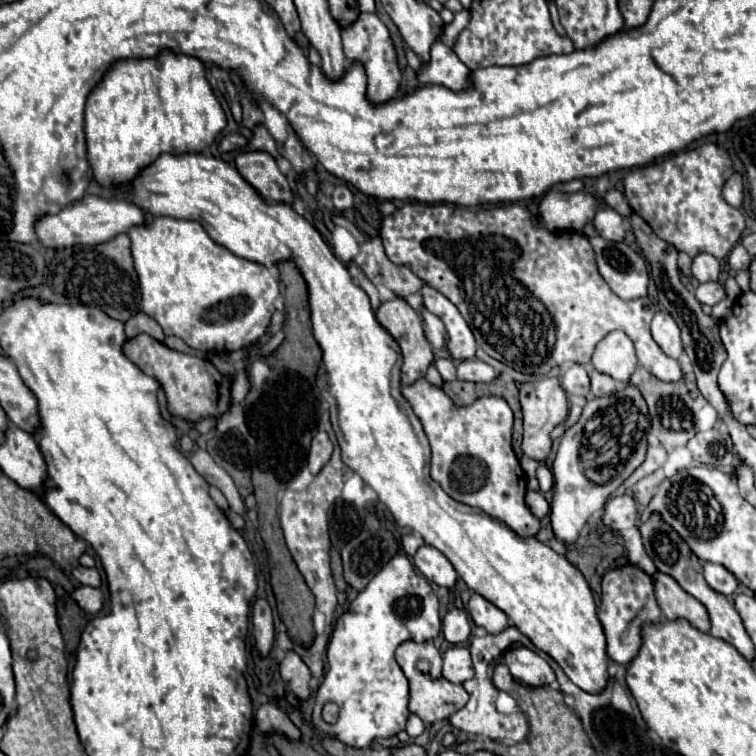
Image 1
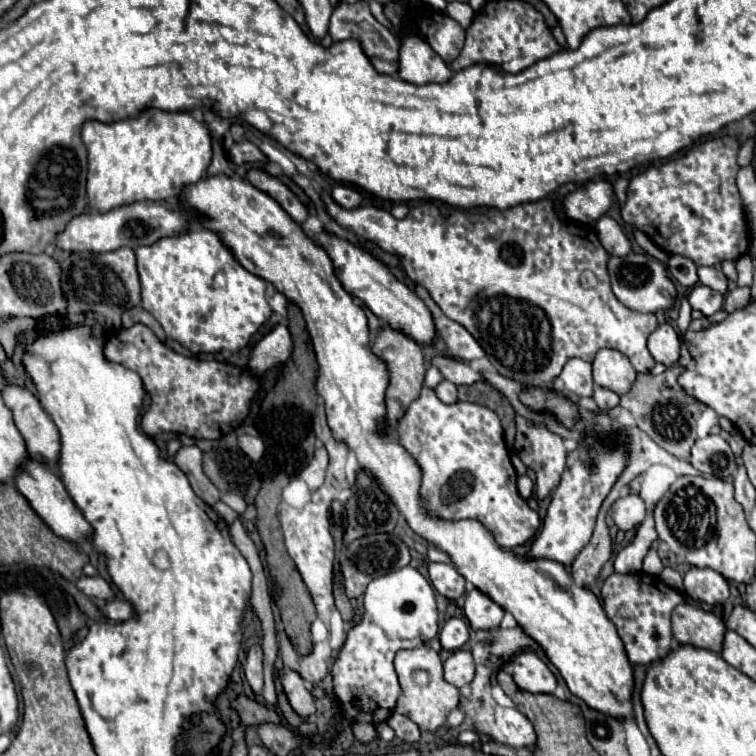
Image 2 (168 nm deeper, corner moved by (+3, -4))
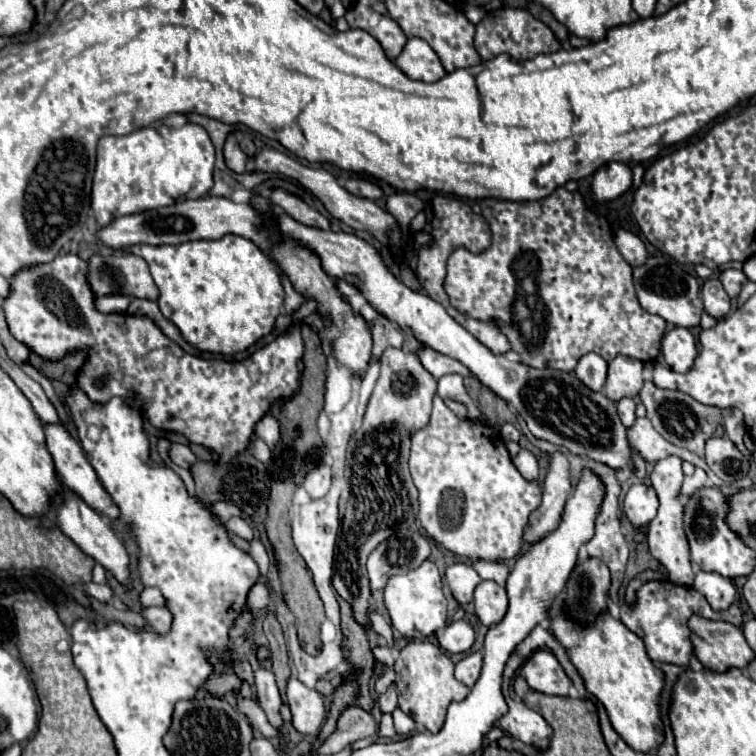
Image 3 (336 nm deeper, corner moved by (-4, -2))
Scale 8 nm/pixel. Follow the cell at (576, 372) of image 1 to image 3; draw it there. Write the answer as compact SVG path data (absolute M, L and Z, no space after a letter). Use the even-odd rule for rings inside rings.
M587 353L579 359L579 363L575 367L575 375L589 389L601 391L605 377L607 377L607 361L601 359L597 353Z

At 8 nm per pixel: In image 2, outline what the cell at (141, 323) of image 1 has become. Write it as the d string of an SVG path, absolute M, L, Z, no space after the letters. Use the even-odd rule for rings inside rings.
M132 307L132 309L126 309L126 311L122 313L122 327L124 327L124 329L132 327L134 323L144 323L146 327L150 327L150 329L154 331L154 335L156 335L160 341L166 341L166 335L164 335L160 323L158 323L146 309L142 309L142 307Z

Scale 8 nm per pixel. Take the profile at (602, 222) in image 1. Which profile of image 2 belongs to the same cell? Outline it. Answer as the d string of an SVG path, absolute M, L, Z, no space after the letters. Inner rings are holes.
M608 215L600 217L598 223L596 223L596 231L598 231L598 239L600 239L602 247L610 255L614 255L614 257L626 257L632 251L630 241L626 239L626 235L622 233L620 225L612 217L608 217Z

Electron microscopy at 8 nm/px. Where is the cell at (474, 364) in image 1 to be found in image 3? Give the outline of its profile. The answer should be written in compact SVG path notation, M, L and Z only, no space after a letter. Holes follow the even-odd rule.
M425 347L423 351L419 351L419 357L421 357L423 367L425 367L435 379L439 379L439 377L443 377L443 375L447 375L447 373L457 373L457 375L461 375L461 377L469 377L469 375L471 375L471 371L469 371L463 363L459 363L457 359L451 359L451 357L447 357L447 355L441 355L441 353L437 353L437 351L429 349L429 347Z

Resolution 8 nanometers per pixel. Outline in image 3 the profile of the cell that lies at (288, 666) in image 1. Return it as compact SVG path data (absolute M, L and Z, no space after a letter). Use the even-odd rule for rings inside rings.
M291 677L287 685L287 699L293 713L293 727L303 735L317 735L325 721L323 695Z

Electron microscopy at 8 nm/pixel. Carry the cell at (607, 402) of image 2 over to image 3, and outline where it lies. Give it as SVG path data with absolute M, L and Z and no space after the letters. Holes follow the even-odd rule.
M623 397L615 403L615 407L617 407L617 413L621 417L621 423L625 427L631 427L635 421L635 401L631 397Z

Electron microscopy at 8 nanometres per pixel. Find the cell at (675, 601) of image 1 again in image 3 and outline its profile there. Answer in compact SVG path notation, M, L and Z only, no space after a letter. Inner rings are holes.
M691 615L687 625L691 629L693 653L707 669L745 669L755 657L743 637L741 627L737 625L731 625L727 621L711 621L701 615Z

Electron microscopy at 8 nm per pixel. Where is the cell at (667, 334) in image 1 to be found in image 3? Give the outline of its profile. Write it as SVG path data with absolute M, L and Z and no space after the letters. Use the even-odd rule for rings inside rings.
M675 327L663 337L661 351L663 351L665 361L671 365L671 369L675 369L679 373L685 373L685 371L691 369L691 365L697 357L695 337L691 335L689 329Z

